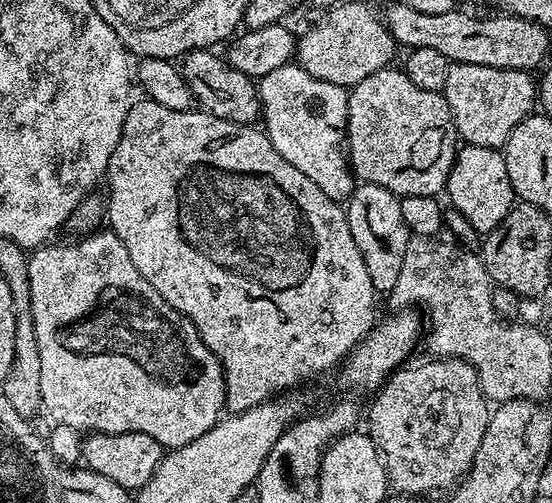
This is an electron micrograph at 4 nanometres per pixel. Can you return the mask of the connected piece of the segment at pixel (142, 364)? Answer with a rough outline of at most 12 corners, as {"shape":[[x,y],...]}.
{"shape":[[113,232],[29,257],[59,424],[166,450],[225,373]]}

